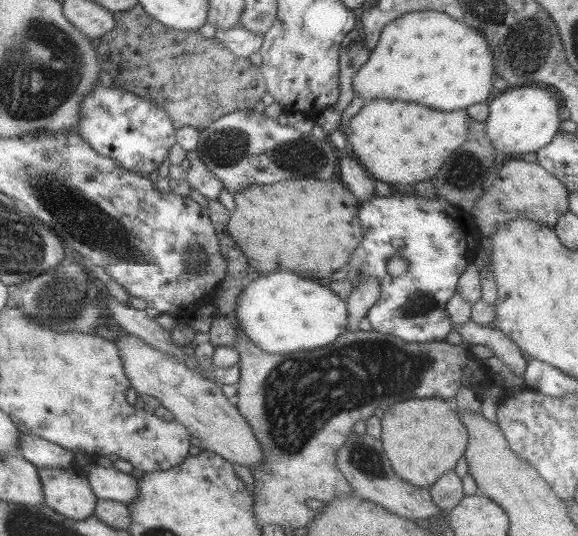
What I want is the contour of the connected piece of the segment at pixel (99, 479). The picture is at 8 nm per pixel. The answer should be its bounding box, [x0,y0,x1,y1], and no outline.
[83,463,136,503]

